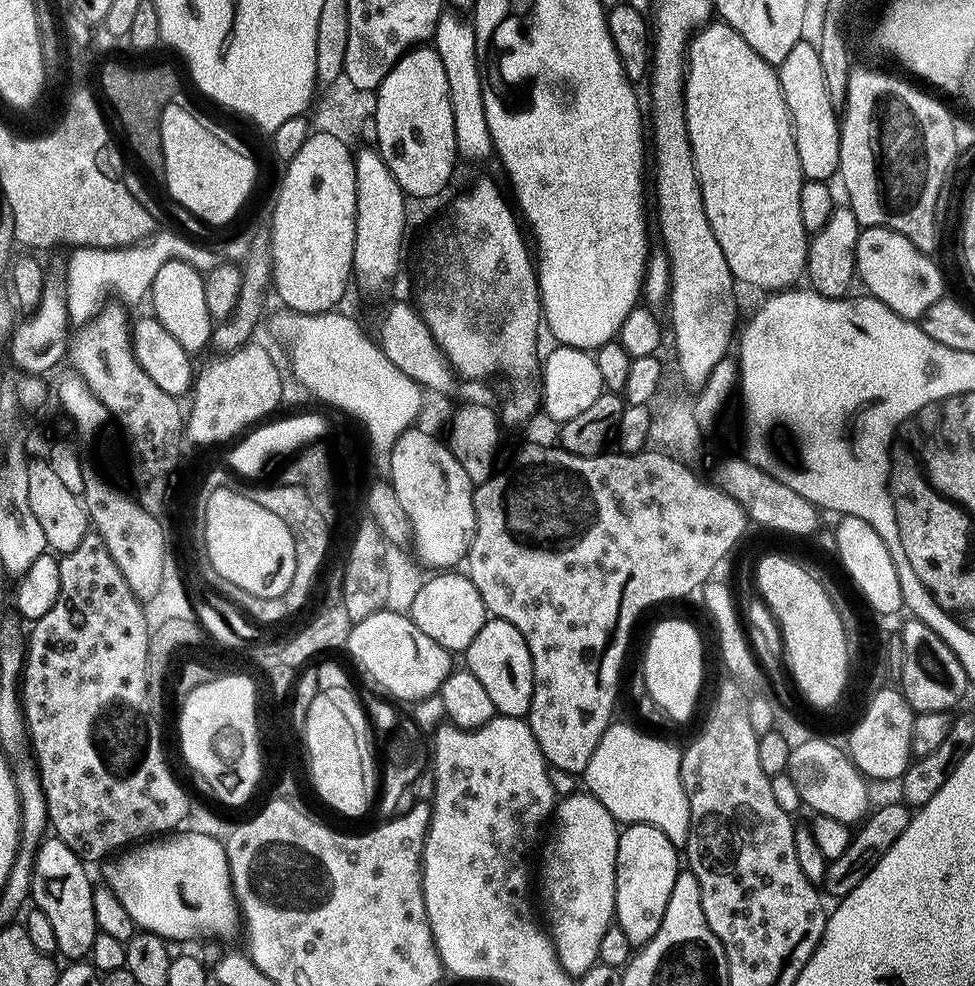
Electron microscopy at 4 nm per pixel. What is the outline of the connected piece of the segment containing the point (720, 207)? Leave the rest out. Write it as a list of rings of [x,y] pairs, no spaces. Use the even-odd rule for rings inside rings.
[[[709,22],[688,45],[684,109],[706,218],[710,218],[722,254],[726,254],[726,266],[741,285],[761,288],[761,293],[791,289],[799,281],[796,279],[805,275],[810,234],[803,228],[801,213],[804,171],[798,162],[792,119],[777,69],[760,58],[730,25]]]

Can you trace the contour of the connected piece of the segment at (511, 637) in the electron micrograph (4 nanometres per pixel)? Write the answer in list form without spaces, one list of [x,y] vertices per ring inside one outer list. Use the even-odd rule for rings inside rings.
[[[489,618],[478,630],[466,653],[466,668],[472,672],[490,696],[495,711],[502,716],[527,717],[534,690],[532,659],[522,634],[505,620]]]

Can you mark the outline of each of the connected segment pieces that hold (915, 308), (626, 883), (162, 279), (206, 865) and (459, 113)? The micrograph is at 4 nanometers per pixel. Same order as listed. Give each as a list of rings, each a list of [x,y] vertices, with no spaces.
[[[861,228],[857,239],[856,273],[869,297],[882,302],[903,320],[919,321],[945,295],[944,276],[933,257],[892,228]]]
[[[629,824],[620,832],[614,920],[632,946],[646,943],[660,929],[666,902],[670,902],[670,890],[674,890],[674,882],[681,870],[678,848],[671,844],[670,838],[661,829],[652,824]]]
[[[172,259],[162,266],[155,275],[150,291],[151,315],[156,317],[166,330],[181,344],[182,350],[189,354],[197,354],[205,347],[209,347],[212,339],[214,318],[206,306],[206,290],[204,289],[204,276],[194,266],[186,262]]]
[[[180,830],[163,838],[137,843],[121,851],[108,863],[103,865],[103,883],[110,890],[114,890],[114,894],[118,894],[118,902],[122,902],[126,914],[130,914],[137,929],[153,932],[166,942],[173,942],[172,940],[200,940],[203,936],[228,940],[235,934],[236,928],[238,932],[241,927],[240,909],[236,903],[236,895],[232,893],[228,850],[219,839],[211,837],[210,834]]]
[[[445,10],[438,18],[434,47],[446,66],[446,82],[450,86],[450,110],[454,110],[454,138],[456,150],[474,163],[492,160],[494,149],[490,138],[490,126],[486,126],[486,106],[482,102],[482,73],[480,58],[476,55],[476,29],[463,20],[463,15]]]

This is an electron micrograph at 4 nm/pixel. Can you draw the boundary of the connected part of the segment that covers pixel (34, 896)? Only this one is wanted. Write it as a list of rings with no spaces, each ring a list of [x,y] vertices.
[[[54,834],[41,840],[32,863],[32,891],[30,900],[35,911],[46,914],[54,930],[56,952],[65,956],[65,961],[80,962],[91,957],[94,938],[97,934],[92,901],[93,881],[88,881],[85,861],[80,860],[66,842]]]

